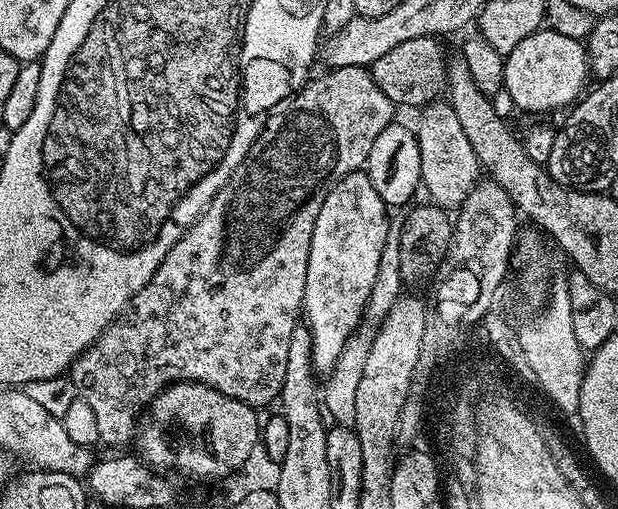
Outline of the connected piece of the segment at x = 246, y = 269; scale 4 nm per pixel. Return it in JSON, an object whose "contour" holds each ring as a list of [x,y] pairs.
{"contour":[[[340,67],[323,74],[323,77],[315,76],[307,80],[293,97],[287,97],[265,118],[258,138],[252,143],[240,167],[232,171],[228,183],[220,187],[220,191],[214,196],[209,207],[194,220],[194,224],[174,244],[172,251],[164,255],[164,263],[160,263],[152,279],[148,279],[146,286],[133,297],[122,316],[117,317],[70,366],[68,376],[74,381],[77,392],[92,406],[92,411],[96,414],[96,427],[100,431],[100,442],[103,446],[126,445],[130,440],[133,442],[136,437],[134,424],[137,421],[139,424],[150,402],[162,390],[167,389],[169,385],[178,384],[179,381],[200,381],[208,387],[219,389],[224,395],[235,397],[245,405],[255,407],[279,400],[284,387],[284,371],[288,367],[288,343],[292,339],[292,331],[300,321],[304,283],[308,275],[308,251],[312,247],[312,227],[316,227],[316,215],[320,215],[320,207],[324,207],[328,183],[344,179],[344,175],[357,173],[365,166],[368,151],[372,151],[372,143],[376,143],[380,131],[384,131],[384,127],[388,127],[395,120],[394,113],[396,113],[396,106],[388,99],[388,95],[384,95],[384,91],[376,87],[369,68]]]}

